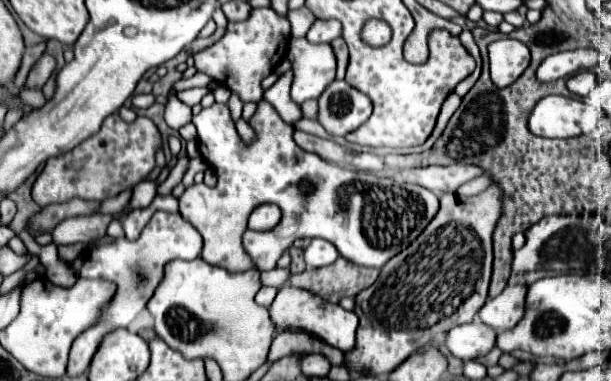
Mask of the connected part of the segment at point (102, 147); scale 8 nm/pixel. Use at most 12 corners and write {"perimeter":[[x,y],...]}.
{"perimeter":[[112,113],[50,157],[34,181],[44,209],[134,189],[162,147],[148,117]]}

